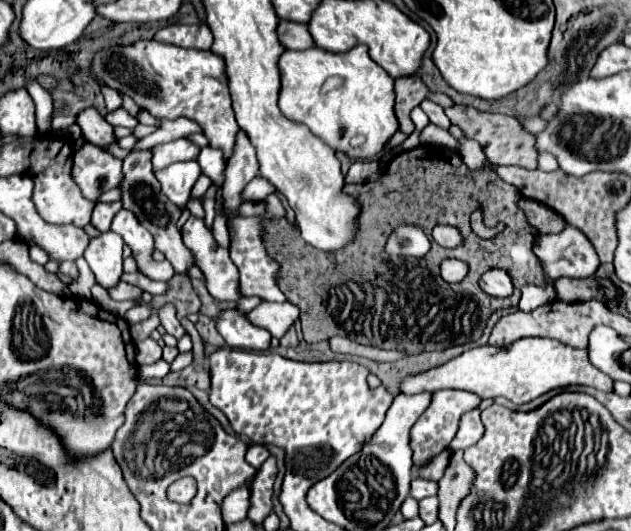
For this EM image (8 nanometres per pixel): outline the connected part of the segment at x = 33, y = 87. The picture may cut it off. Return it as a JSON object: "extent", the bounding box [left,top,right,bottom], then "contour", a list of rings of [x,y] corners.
{"extent":[28,80,52,134],"contour":[[[28,80],[28,94],[32,96],[36,104],[36,122],[38,122],[38,134],[50,134],[52,130],[52,96],[36,82]]]}

